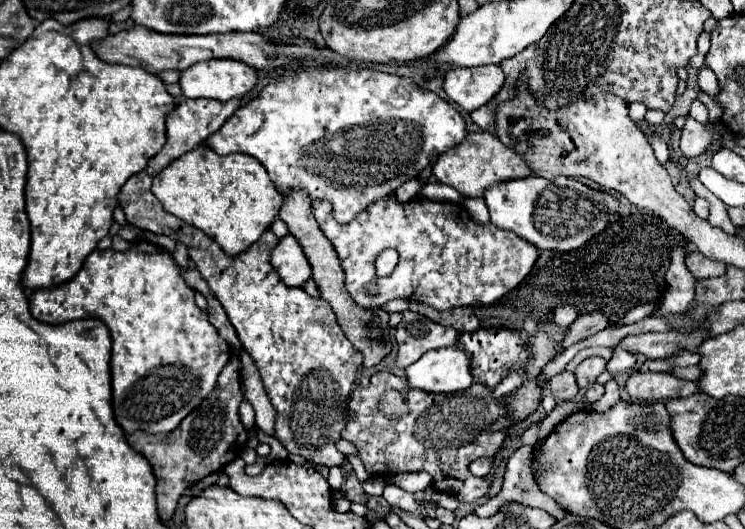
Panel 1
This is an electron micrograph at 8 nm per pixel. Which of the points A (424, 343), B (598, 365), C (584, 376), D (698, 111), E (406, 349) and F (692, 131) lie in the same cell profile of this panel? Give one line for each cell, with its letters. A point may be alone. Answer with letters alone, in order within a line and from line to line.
A E
B C
D
F

